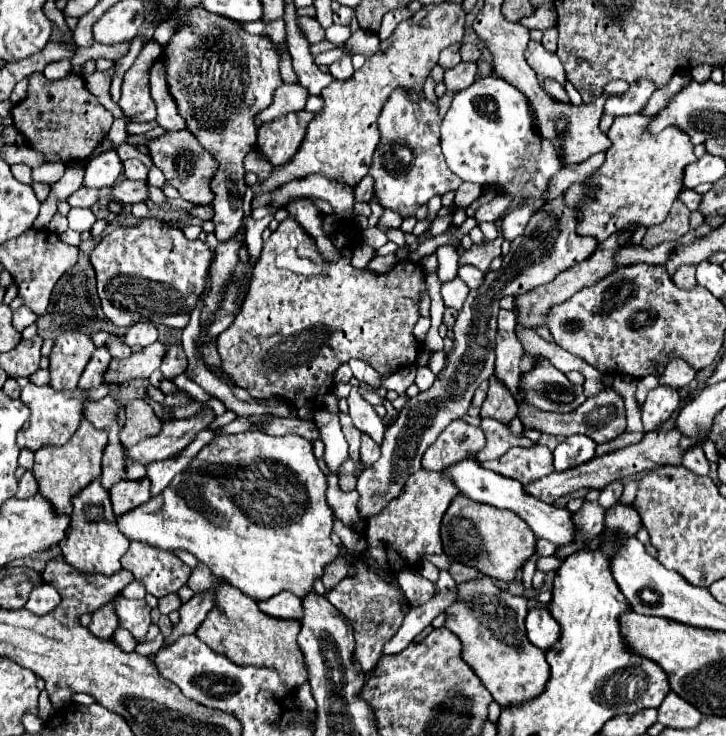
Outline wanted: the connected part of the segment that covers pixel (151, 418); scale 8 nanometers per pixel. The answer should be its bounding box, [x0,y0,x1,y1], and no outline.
[119,400,163,448]

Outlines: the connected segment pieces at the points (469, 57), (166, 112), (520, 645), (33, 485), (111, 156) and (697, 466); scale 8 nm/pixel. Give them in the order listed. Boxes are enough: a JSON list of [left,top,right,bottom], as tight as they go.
[[461,44,481,62],[151,58,185,130],[445,576,551,706],[17,470,39,498],[83,150,123,188],[683,446,709,474]]

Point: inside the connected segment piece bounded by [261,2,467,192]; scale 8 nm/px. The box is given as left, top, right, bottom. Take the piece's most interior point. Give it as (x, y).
(341, 139)

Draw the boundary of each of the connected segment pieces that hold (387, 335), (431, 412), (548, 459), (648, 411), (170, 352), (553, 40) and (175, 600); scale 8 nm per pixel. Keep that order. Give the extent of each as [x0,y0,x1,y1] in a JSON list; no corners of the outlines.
[[215,216,423,408],[357,198,599,520],[481,444,553,484],[641,386,681,432],[161,346,187,380],[541,28,557,52],[159,594,181,614]]

